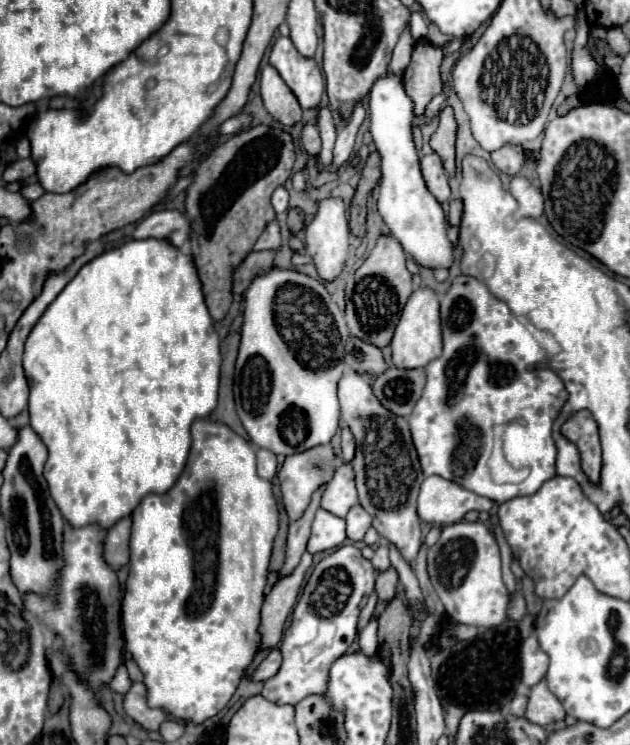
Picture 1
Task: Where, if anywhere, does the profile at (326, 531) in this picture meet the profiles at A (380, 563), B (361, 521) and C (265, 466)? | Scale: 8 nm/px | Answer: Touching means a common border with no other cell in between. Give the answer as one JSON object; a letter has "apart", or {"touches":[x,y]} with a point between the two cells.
{"A":"apart","B":{"touches":[345,529]},"C":"apart"}

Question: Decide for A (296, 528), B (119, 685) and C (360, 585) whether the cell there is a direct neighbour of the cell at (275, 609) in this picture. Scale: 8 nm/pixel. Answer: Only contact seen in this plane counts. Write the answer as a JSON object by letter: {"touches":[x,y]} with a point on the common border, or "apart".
{"A":{"touches":[294,568]},"B":"apart","C":{"touches":[290,616]}}

